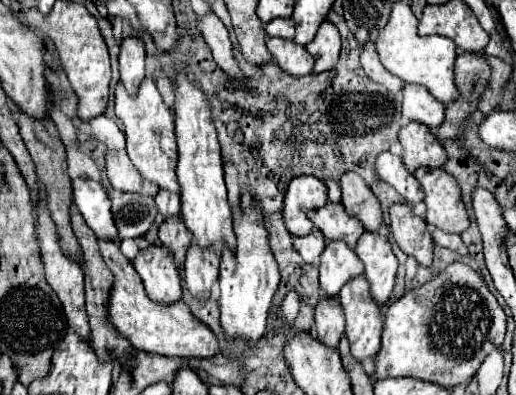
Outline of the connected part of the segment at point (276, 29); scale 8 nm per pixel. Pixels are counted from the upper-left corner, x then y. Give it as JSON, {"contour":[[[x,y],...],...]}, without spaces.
{"contour":[[[275,18],[269,24],[265,24],[265,32],[269,36],[293,38],[295,36],[295,20],[293,18]]]}

